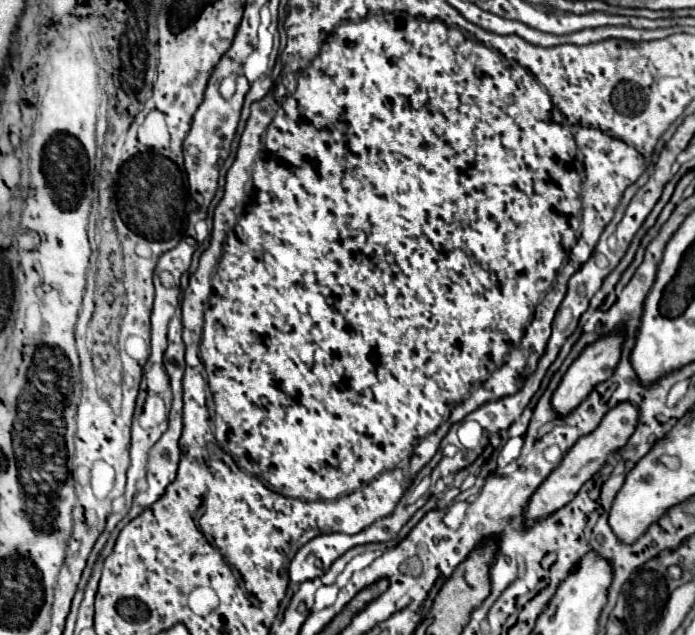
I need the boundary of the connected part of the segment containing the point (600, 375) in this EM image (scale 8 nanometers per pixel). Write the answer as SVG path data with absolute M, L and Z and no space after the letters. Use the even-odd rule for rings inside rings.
M612 333L612 335L608 335L608 337L598 339L596 343L588 345L588 347L580 353L580 357L570 365L570 369L568 369L566 375L562 377L558 389L554 391L554 395L552 395L552 409L554 409L554 413L558 413L558 415L562 415L562 417L568 415L570 411L574 411L574 409L590 395L590 391L592 391L598 383L606 381L606 379L614 373L614 367L618 365L620 347L622 347L622 335L620 335L620 333Z

